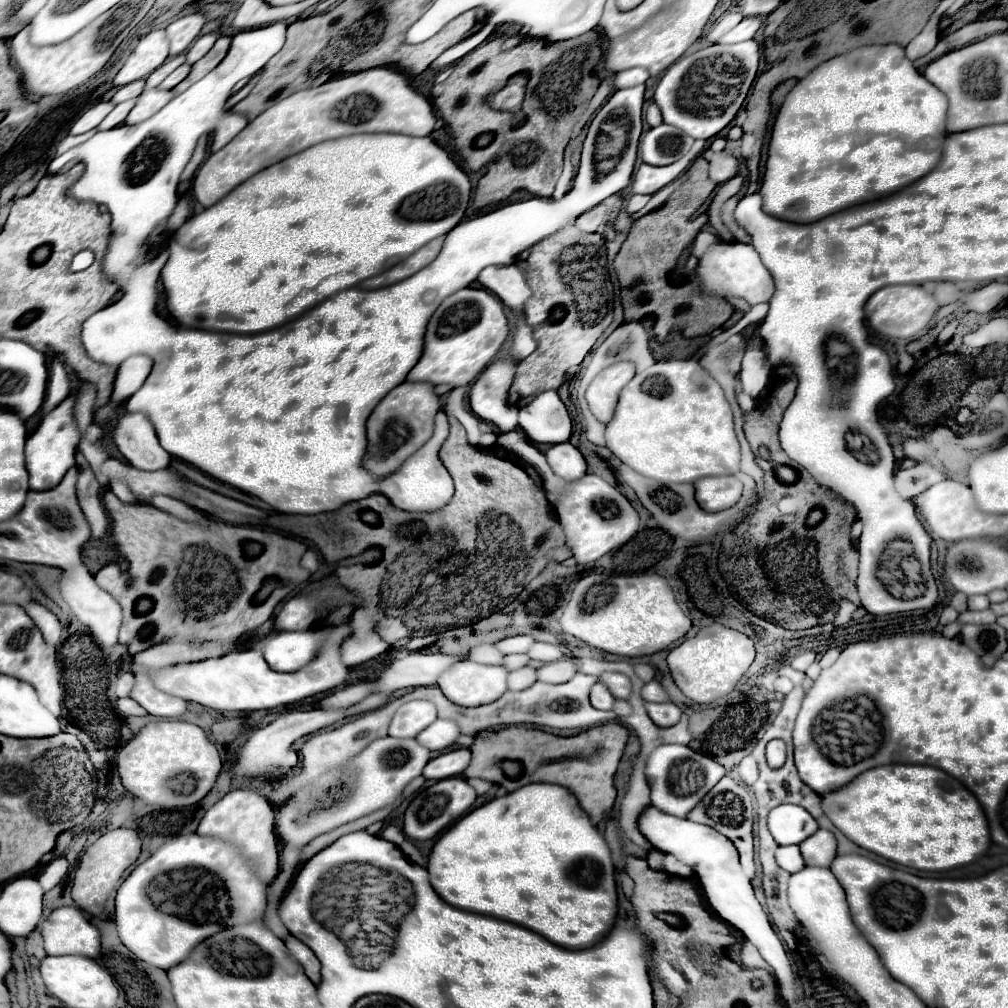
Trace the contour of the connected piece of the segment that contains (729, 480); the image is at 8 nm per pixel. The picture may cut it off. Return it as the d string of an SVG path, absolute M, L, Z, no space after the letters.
M711 476L695 482L695 498L707 512L731 508L743 492L743 484L735 476Z

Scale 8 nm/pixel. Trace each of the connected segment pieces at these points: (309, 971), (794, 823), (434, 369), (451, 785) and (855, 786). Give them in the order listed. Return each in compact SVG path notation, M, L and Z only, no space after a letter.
M287 936L285 946L287 946L289 952L301 962L301 966L305 968L305 974L309 976L309 980L311 980L313 984L319 984L319 980L321 980L321 974L319 974L321 964L319 964L317 956L311 952L311 948L307 948L307 946L305 946L301 940L297 940L295 936Z
M781 804L769 812L769 832L777 844L801 844L817 832L815 818L797 804Z
M463 288L447 296L433 312L425 332L423 356L409 372L407 380L449 384L451 388L467 386L495 358L507 334L509 324L503 312L503 304L499 304L499 298L491 296L491 292L483 288Z
M445 778L445 780L435 782L433 786L421 790L411 800L411 804L407 806L405 816L403 816L403 832L405 832L405 836L411 838L411 840L419 840L419 842L435 838L441 830L445 830L447 826L457 822L471 808L475 798L477 798L477 794L467 784L465 778Z
M887 764L867 770L845 788L823 796L821 808L857 846L915 870L957 868L983 856L991 846L981 804L959 780L933 766Z

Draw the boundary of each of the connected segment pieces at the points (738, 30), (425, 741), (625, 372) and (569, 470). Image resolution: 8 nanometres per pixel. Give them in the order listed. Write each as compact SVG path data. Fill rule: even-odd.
M745 18L739 26L735 26L729 34L725 34L719 42L721 44L733 44L733 42L743 42L743 40L751 40L755 38L757 30L763 26L763 18Z
M435 720L417 736L417 742L433 752L441 752L453 746L459 736L461 736L459 726L453 720Z
M619 362L619 364L613 364L613 366L605 368L589 384L589 388L585 392L585 398L587 398L587 404L593 412L593 416L601 424L611 422L611 418L615 414L617 400L619 400L619 392L621 392L623 386L627 386L627 382L633 376L635 376L635 366L631 362Z
M569 442L551 446L545 456L553 472L565 480L579 480L579 476L587 474L587 462L583 454Z

